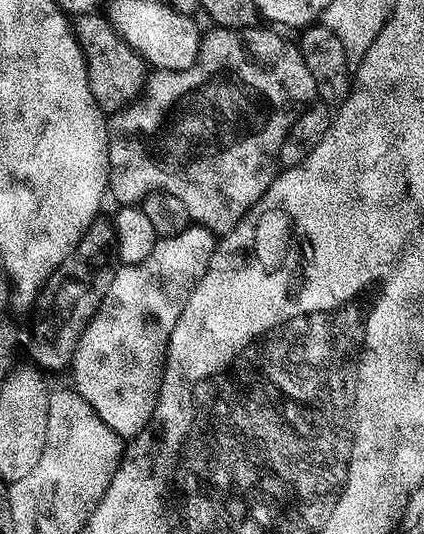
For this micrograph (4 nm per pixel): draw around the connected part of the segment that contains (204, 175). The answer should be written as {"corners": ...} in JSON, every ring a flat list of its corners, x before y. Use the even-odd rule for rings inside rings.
{"corners":[[211,27,202,34,199,42,199,55,187,69,161,69,146,78,141,89,141,99,135,99,112,112,106,122,107,140,107,188,110,196,115,196,120,206,135,207,150,193,168,193,181,199,189,211,192,222,210,233,222,235,230,231,242,217,250,213,251,208,265,195,265,191,274,183,277,176,277,158,281,151,281,143,285,143,285,135,289,127,301,115,308,105,316,100,313,75,309,75,309,67,305,67,305,59,299,53,298,44,294,40,286,41,274,28,259,29,221,29]]}

